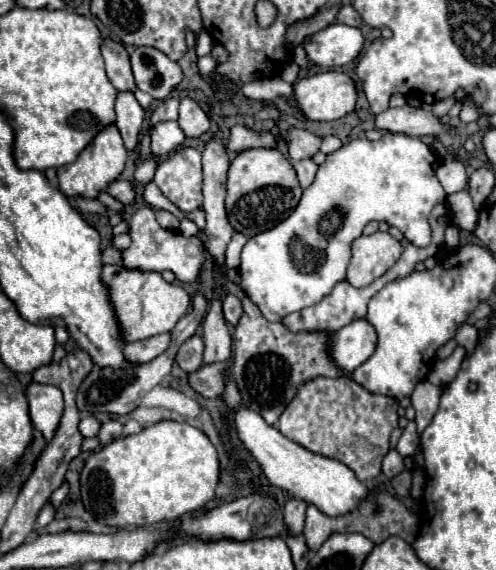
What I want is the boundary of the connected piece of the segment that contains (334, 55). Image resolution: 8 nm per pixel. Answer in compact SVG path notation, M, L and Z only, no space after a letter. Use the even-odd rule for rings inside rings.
M332 23L318 33L306 35L302 45L310 63L320 67L342 67L360 55L364 37L356 27Z

